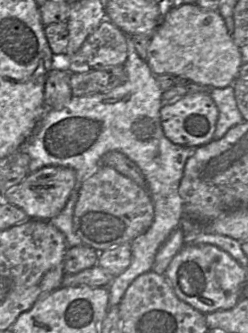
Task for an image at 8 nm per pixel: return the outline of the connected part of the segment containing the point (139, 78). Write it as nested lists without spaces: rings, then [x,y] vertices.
[[[127,36],[127,60],[124,66],[127,80],[111,91],[73,96],[62,109],[47,110],[37,131],[24,146],[24,151],[30,156],[30,173],[46,166],[62,166],[76,171],[76,183],[65,207],[57,216],[49,219],[65,235],[69,248],[84,245],[74,232],[74,207],[82,183],[103,165],[102,156],[108,151],[119,151],[142,171],[153,203],[154,219],[149,229],[131,242],[132,256],[128,268],[109,284],[109,307],[119,305],[127,288],[138,276],[152,271],[159,248],[181,225],[184,214],[179,186],[186,162],[196,151],[196,148],[174,144],[165,136],[160,120],[160,109],[164,104],[163,90],[147,62],[138,55],[130,36]]]

